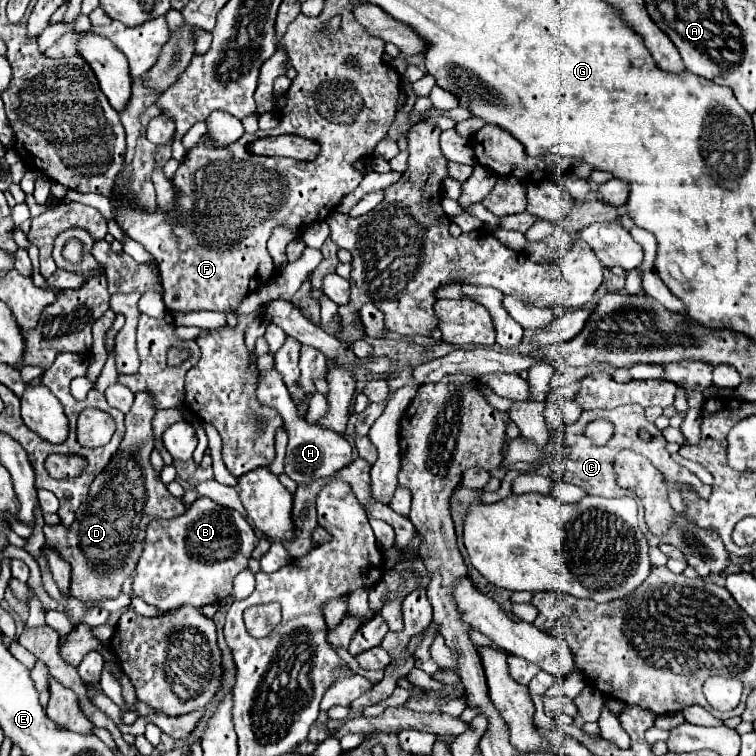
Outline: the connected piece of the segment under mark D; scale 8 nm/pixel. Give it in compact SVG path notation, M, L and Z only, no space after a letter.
M148 392L136 394L134 406L124 420L126 434L106 470L94 478L86 502L76 510L72 526L44 526L46 544L70 562L70 594L66 596L82 602L116 598L124 578L132 574L138 564L146 526L156 518L176 518L186 510L186 506L166 490L150 464L150 452L154 448L154 414L152 396Z

